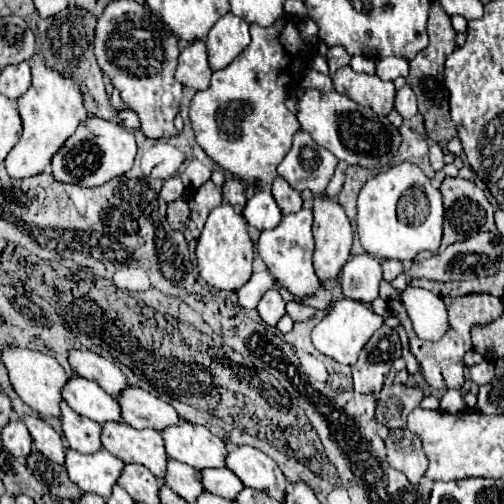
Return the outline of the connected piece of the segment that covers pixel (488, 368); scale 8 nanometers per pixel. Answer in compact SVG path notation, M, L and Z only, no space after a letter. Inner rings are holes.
M484 360L482 364L470 366L470 368L468 368L468 374L470 374L472 382L476 382L478 386L484 386L484 384L488 384L488 382L492 380L492 376L494 376L494 366L492 366L492 362Z

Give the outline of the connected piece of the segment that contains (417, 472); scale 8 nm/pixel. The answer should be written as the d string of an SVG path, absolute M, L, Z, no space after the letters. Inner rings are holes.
M390 430L386 438L388 464L400 470L414 486L428 470L428 458L424 456L422 442L408 430Z

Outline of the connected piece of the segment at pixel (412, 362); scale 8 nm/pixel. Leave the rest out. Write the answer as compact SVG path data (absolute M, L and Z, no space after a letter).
M398 326L396 332L400 334L400 340L402 340L402 358L406 360L406 370L408 370L408 374L416 374L416 372L420 370L420 364L418 364L416 356L414 356L414 354L410 352L410 348L408 348L408 336L406 336L406 330L404 330L402 326Z

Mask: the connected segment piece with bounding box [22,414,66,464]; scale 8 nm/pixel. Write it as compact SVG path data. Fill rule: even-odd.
M36 414L22 416L22 422L26 424L26 428L28 428L30 436L32 436L32 444L34 444L34 448L38 452L48 456L48 460L52 460L56 464L64 464L64 452L66 452L66 448L62 446L62 438L52 430L52 426L46 424Z

